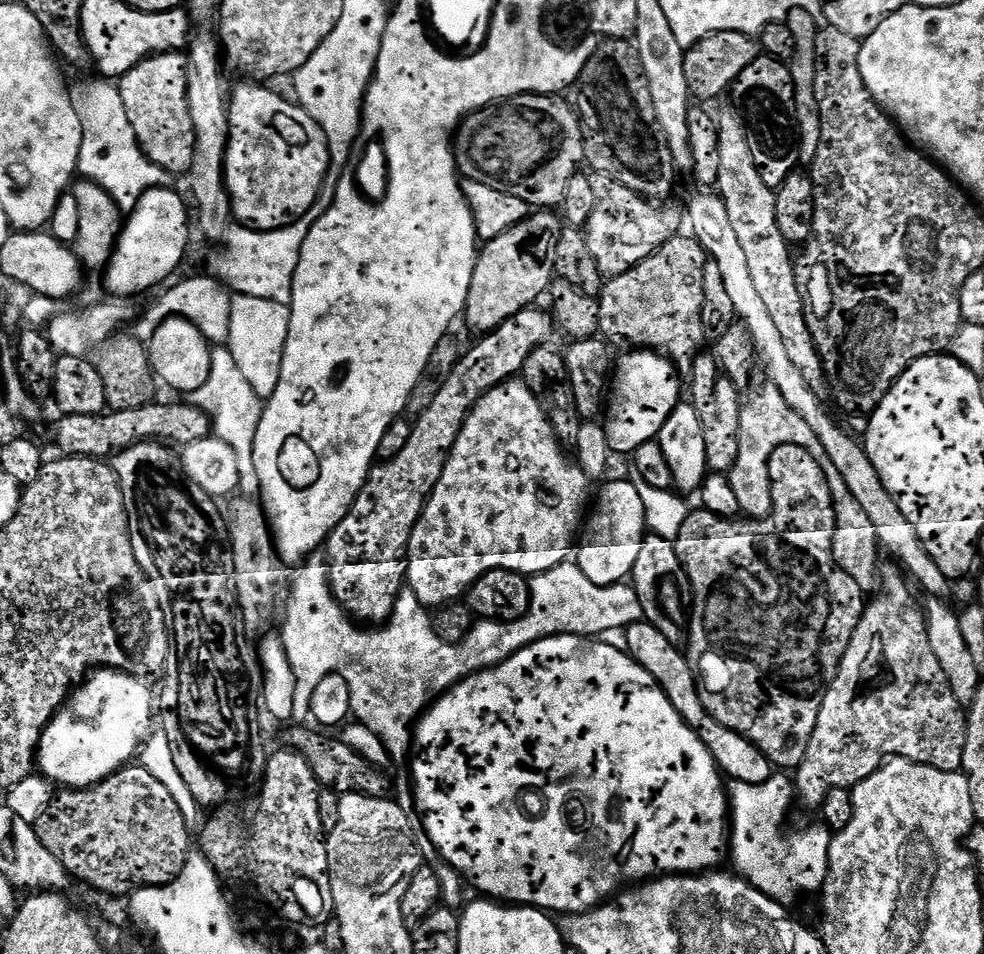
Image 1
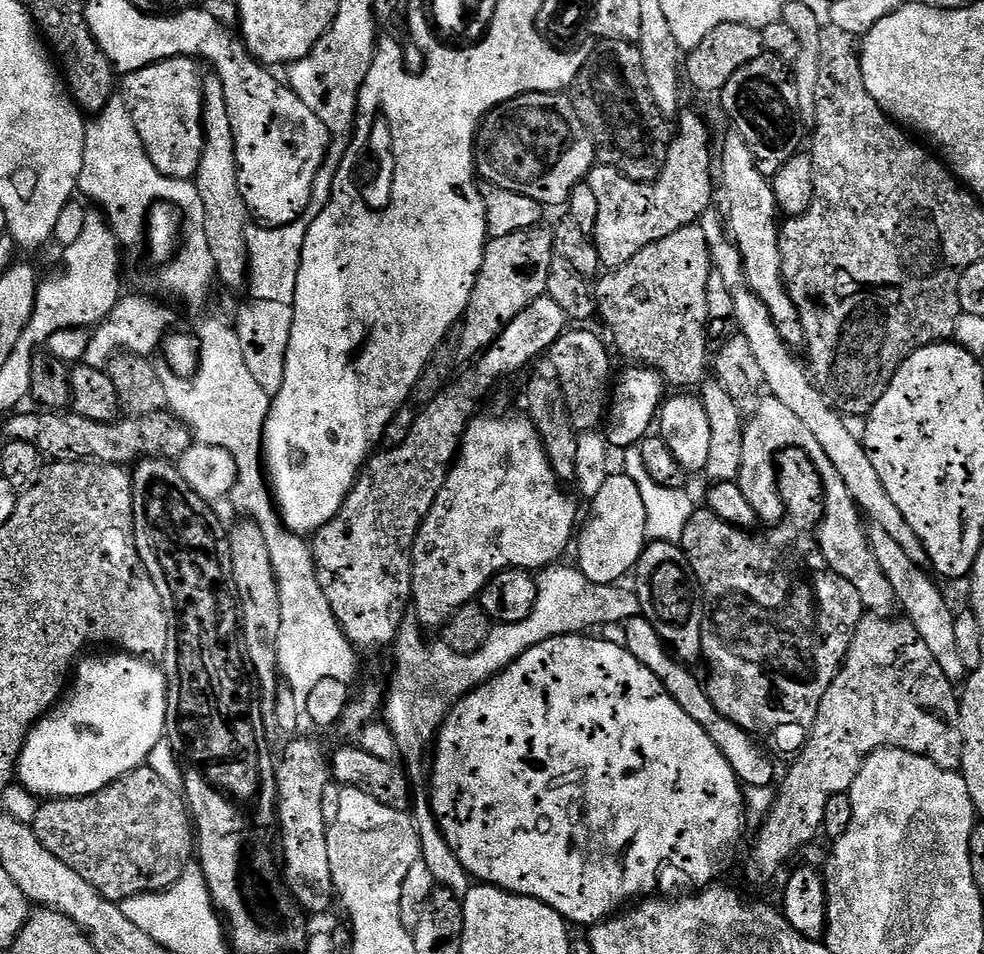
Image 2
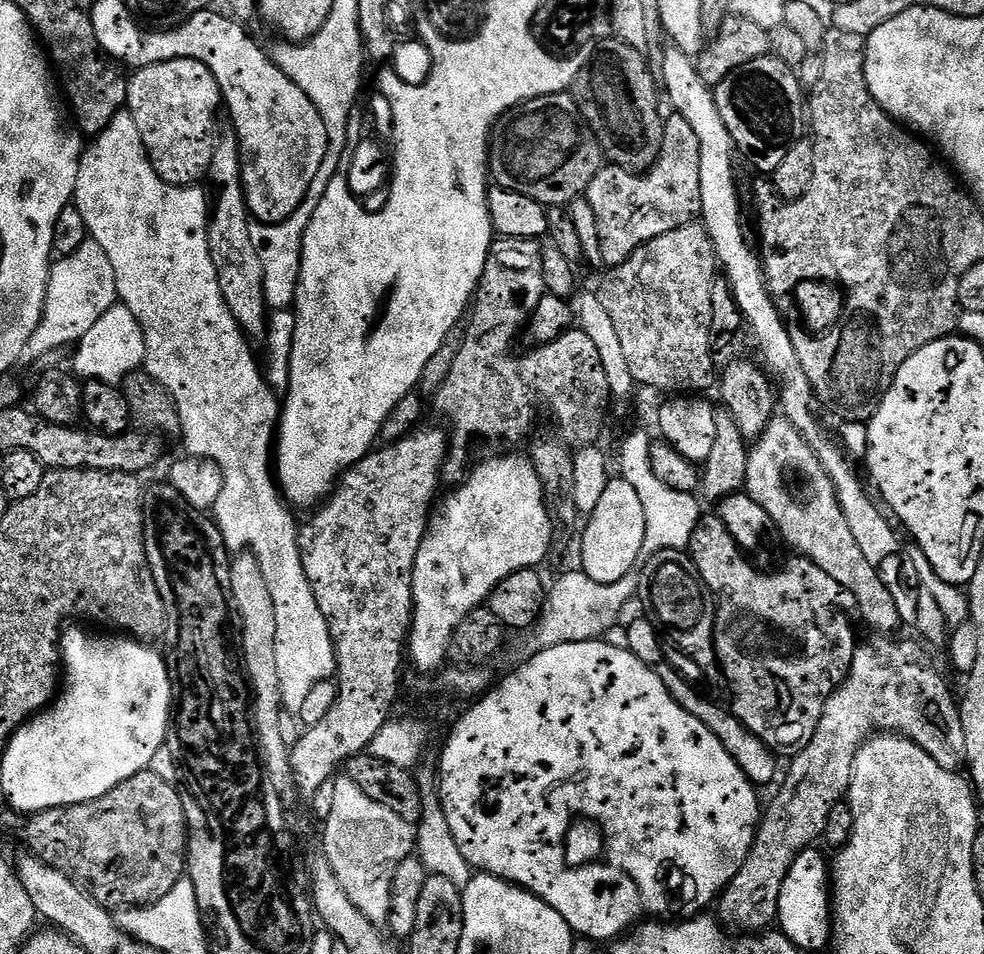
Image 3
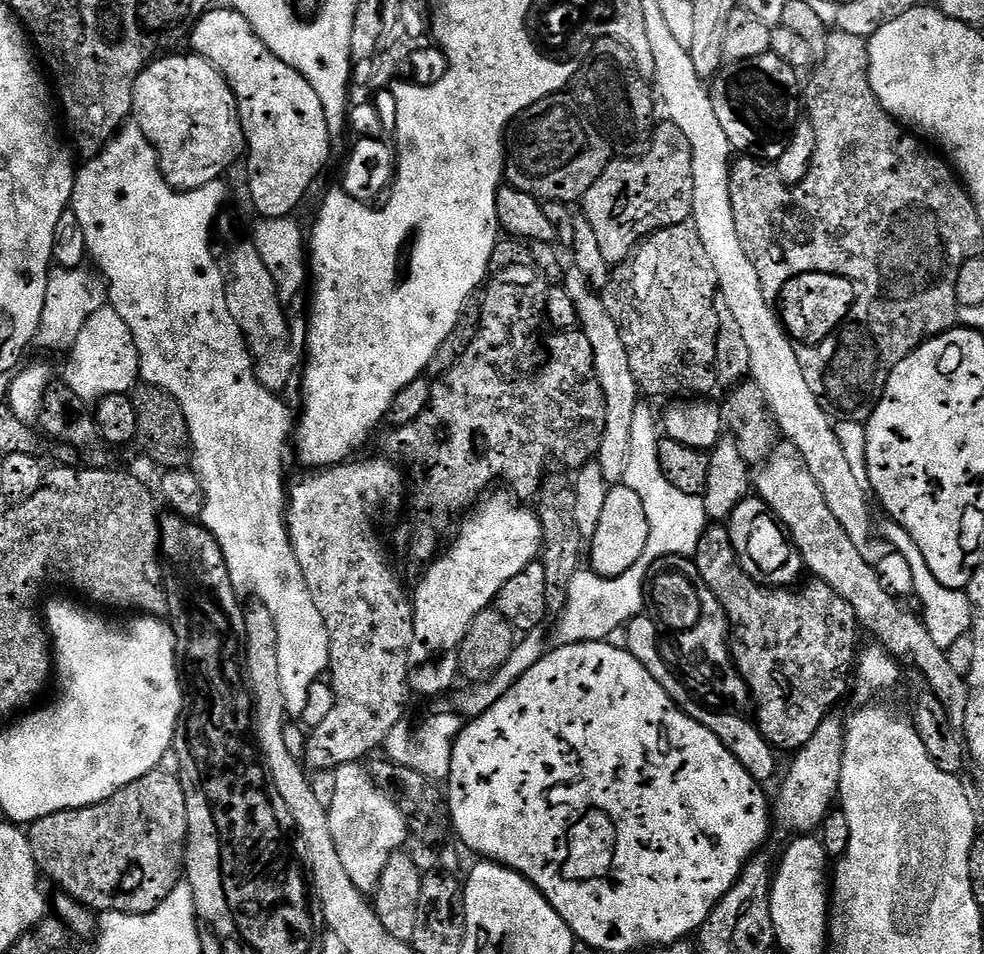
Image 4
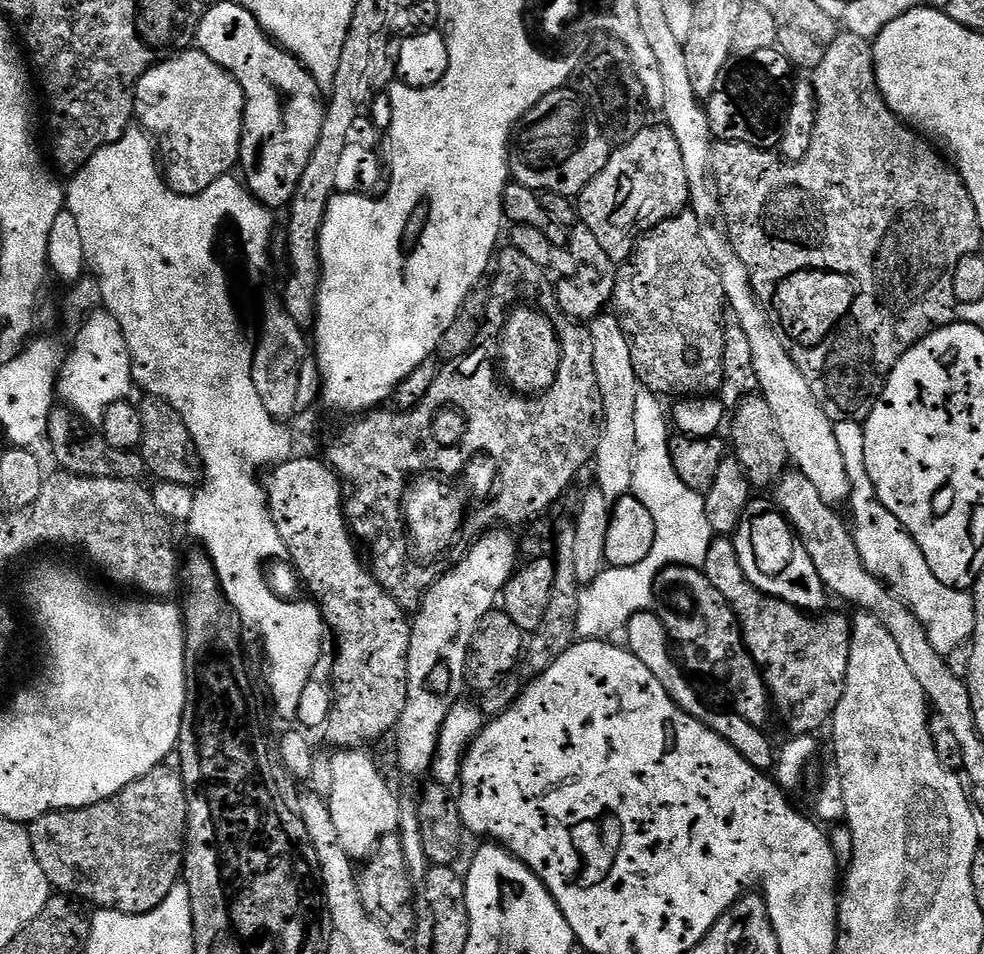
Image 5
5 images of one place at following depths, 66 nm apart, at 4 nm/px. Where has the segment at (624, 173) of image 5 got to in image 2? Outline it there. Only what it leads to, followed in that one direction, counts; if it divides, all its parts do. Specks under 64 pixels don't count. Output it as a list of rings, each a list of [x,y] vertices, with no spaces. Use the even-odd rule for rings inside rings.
[[[681,111],[678,116],[680,125],[674,128],[674,151],[669,155],[666,165],[665,182],[649,182],[639,184],[637,180],[631,180],[622,175],[618,170],[607,166],[593,167],[588,174],[587,184],[598,202],[598,222],[594,239],[598,258],[605,269],[621,268],[634,254],[646,250],[654,242],[666,238],[666,234],[674,234],[679,228],[691,228],[699,221],[705,212],[713,207],[712,204],[712,176],[714,180],[714,152],[712,138],[708,134],[708,128],[696,112]]]

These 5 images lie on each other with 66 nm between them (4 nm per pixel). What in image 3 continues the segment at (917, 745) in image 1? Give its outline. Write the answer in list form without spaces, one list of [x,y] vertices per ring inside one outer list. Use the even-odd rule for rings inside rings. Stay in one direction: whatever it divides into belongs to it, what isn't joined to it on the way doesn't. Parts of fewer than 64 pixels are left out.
[[[884,634],[872,639],[876,640],[870,641],[869,644],[861,643],[857,647],[847,678],[822,710],[818,730],[814,730],[810,742],[793,755],[796,757],[784,776],[780,793],[769,804],[767,801],[760,817],[760,825],[756,828],[752,849],[750,854],[746,854],[746,862],[742,862],[738,874],[719,897],[718,916],[729,929],[739,930],[744,934],[759,934],[777,923],[780,915],[780,895],[790,874],[790,866],[803,852],[809,851],[815,845],[812,844],[815,840],[819,841],[823,837],[830,810],[834,810],[834,806],[848,795],[848,787],[852,784],[854,758],[865,740],[873,733],[905,736],[910,742],[922,746],[922,750],[926,750],[926,754],[930,754],[930,758],[934,758],[938,766],[951,772],[965,767],[966,734],[962,734],[960,706],[957,697],[952,697],[943,674],[928,661],[928,656],[924,653],[925,645],[915,644],[912,640],[892,640],[896,638],[889,638]]]

